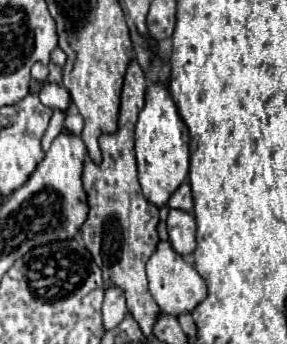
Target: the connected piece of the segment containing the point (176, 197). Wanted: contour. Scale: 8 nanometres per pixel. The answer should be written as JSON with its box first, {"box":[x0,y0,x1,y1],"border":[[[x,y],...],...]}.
{"box":[168,183,194,213],"border":[[[182,183],[180,185],[180,189],[170,197],[168,207],[170,209],[180,209],[180,211],[186,211],[186,213],[192,213],[194,201],[192,201],[192,191],[190,191],[190,185],[188,183]]]}

